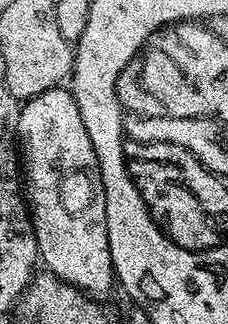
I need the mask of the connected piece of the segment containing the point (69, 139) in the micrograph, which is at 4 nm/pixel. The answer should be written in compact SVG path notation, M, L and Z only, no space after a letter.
M61 85L54 89L46 89L46 93L38 93L38 97L27 100L21 106L20 120L16 126L18 136L18 147L22 152L22 171L26 176L26 199L30 204L30 214L32 217L32 228L36 234L36 250L51 274L58 276L62 281L74 285L79 291L93 297L104 297L111 287L114 287L114 272L112 269L112 258L110 257L110 241L108 240L108 230L106 229L106 189L102 185L100 176L100 166L98 157L94 153L94 145L90 141L90 133L86 133L86 125L82 123L82 113L78 113L78 105L71 90L67 86Z

